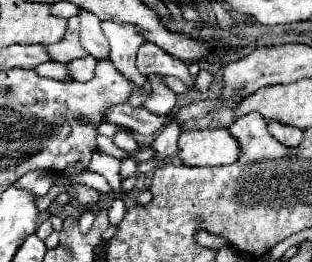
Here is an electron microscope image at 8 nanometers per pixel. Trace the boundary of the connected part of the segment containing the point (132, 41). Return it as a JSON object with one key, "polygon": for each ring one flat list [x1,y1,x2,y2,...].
{"polygon":[[102,21,102,31,110,41,110,61,116,69,138,87,146,83,146,77,136,69,136,53,142,43,148,43,144,33,140,33,134,25,120,25,114,21]]}

